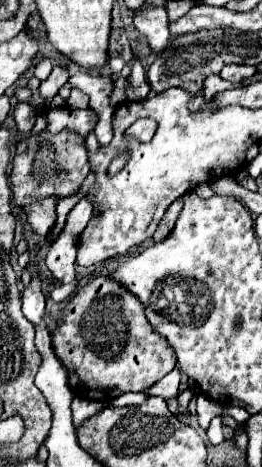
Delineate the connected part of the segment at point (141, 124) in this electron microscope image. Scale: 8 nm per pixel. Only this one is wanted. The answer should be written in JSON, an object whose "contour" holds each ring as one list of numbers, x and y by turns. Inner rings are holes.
{"contour":[[140,118,140,120,136,120,136,122,128,128,126,134,138,138,140,142,150,142,154,136,154,132,156,132,156,128,158,128,156,120,152,120,152,118]]}

